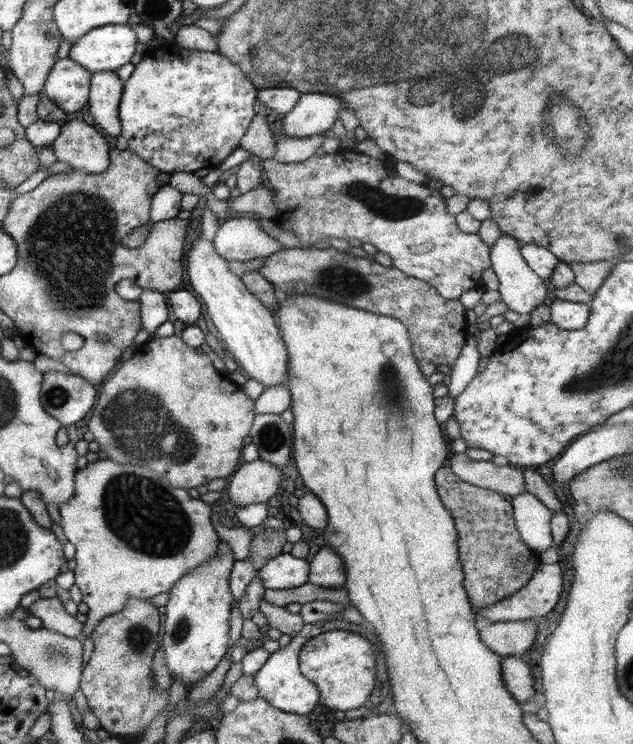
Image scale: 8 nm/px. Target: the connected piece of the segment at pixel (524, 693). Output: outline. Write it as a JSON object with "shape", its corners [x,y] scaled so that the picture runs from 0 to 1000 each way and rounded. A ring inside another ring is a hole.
{"shape":[[[821,882],[795,883],[791,899],[796,922],[812,941],[826,945],[844,937],[847,931],[840,913],[840,897]]]}

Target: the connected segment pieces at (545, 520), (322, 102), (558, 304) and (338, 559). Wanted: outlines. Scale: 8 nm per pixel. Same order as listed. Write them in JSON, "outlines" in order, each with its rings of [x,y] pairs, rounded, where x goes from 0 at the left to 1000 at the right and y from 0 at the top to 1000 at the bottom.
{"outlines":[[[[828,663],[806,671],[814,706],[823,724],[847,745],[875,734],[870,716],[872,688],[845,664]]],[[[476,125],[468,142],[445,160],[447,176],[474,185],[520,179],[542,141],[540,134],[520,126]]],[[[877,402],[870,409],[872,435],[888,444],[919,444],[930,430],[930,407]]],[[[518,734],[506,738],[488,757],[488,782],[507,789],[543,789],[548,763],[542,750]]]]}

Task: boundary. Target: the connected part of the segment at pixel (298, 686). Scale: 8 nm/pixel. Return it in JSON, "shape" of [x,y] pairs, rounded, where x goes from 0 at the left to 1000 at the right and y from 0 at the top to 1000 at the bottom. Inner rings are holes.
{"shape":[[[532,831],[482,840],[466,856],[460,858],[460,862],[449,871],[428,878],[412,899],[401,907],[409,935],[439,954],[445,954],[455,960],[471,960],[474,962],[490,961],[490,957],[493,957],[493,954],[499,952],[499,946],[504,945],[506,937],[501,922],[476,905],[472,897],[472,876],[476,868],[480,868],[480,864],[487,859],[512,848],[550,844],[553,844],[551,836],[534,833]]]}

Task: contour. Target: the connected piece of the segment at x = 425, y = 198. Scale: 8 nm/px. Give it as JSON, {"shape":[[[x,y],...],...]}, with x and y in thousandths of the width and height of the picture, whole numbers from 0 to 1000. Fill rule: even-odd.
{"shape":[[[537,199],[531,206],[496,208],[471,219],[444,219],[415,214],[404,218],[404,228],[417,228],[422,249],[430,253],[438,280],[433,297],[442,306],[460,304],[466,317],[483,328],[510,320],[564,320],[608,339],[621,349],[621,358],[648,372],[681,382],[701,401],[725,402],[738,390],[761,386],[761,366],[776,359],[773,331],[757,315],[727,309],[722,296],[706,284],[705,266],[684,247],[645,243],[629,235],[624,224],[610,214],[594,214],[564,202]]]}

